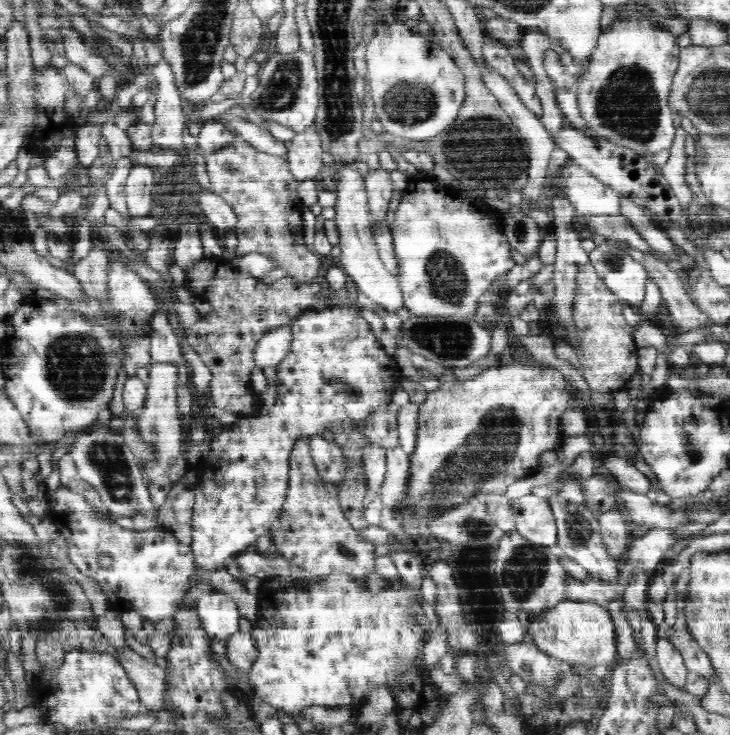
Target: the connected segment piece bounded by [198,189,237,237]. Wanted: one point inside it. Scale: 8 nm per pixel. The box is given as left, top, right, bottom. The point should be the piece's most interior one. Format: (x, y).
(216, 211)

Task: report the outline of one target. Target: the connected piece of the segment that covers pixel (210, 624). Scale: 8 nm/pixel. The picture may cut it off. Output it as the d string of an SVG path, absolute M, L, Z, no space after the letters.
M214 590L202 596L196 603L196 613L208 636L227 640L240 631L237 604L221 591Z

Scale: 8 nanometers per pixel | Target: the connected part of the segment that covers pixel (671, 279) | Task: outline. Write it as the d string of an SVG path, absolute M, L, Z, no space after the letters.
M622 242L619 246L634 261L644 266L647 275L659 286L668 312L682 330L688 331L710 324L709 316L700 312L698 305L689 297L687 289L684 288L682 278L673 268L653 255L632 248L628 243Z

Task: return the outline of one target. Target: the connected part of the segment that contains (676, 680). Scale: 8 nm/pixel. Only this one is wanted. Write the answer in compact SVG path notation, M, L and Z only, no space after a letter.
M660 635L657 640L657 660L660 673L666 679L666 683L687 692L687 680L690 675L683 656L663 635Z

